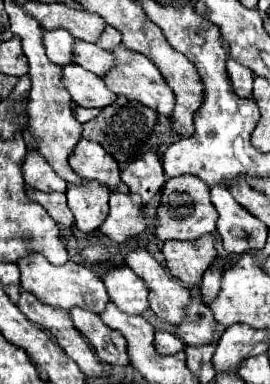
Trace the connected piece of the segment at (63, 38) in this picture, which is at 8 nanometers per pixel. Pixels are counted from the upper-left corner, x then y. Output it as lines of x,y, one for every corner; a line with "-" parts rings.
43,29
45,53
59,67
71,63
71,59
73,59
73,41
75,39
69,37
69,33
65,33
65,29
53,29
53,31

